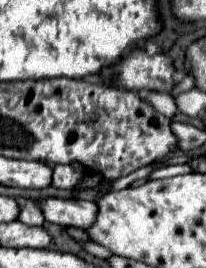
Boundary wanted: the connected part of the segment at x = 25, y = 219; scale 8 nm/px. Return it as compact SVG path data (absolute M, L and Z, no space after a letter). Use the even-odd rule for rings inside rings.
M27 200L27 204L25 204L25 208L23 208L25 212L21 212L19 214L19 220L23 222L23 224L27 224L27 226L41 226L43 224L43 214L41 214L41 210L37 208L37 204L33 202L33 200Z

